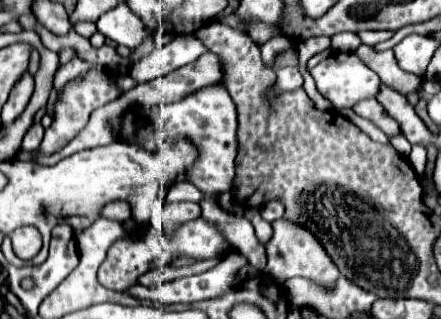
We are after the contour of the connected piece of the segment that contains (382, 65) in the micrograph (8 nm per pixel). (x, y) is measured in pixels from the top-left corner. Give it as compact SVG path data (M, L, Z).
M361 46L357 50L357 56L381 78L383 84L389 84L389 86L401 90L403 94L409 94L409 92L421 88L421 76L401 70L393 56L393 50L373 52L373 48Z

